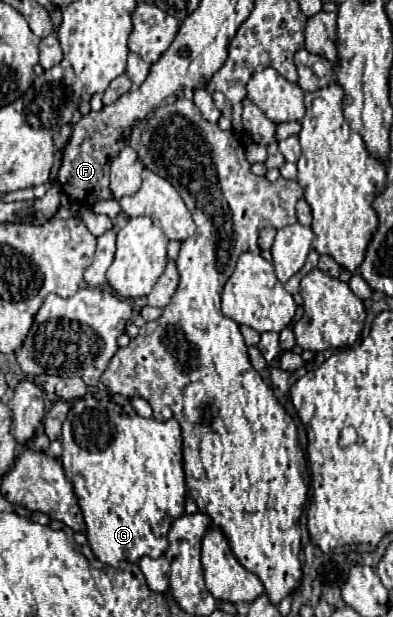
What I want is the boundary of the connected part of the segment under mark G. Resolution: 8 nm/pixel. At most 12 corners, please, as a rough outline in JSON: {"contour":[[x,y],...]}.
{"contour":[[92,393],[62,465],[94,555],[158,559],[184,515],[182,433]]}

